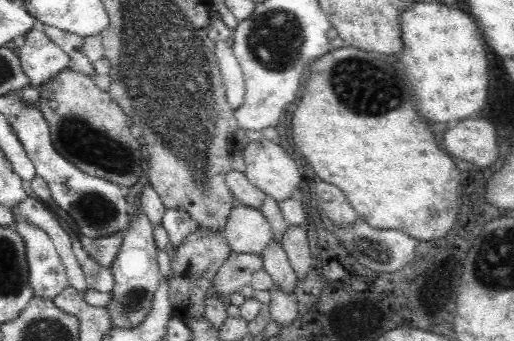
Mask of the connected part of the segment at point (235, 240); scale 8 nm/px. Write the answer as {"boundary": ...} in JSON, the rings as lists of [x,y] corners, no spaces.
{"boundary":[[[238,203],[227,217],[223,236],[231,252],[261,255],[273,234],[271,226],[259,209]]]}

